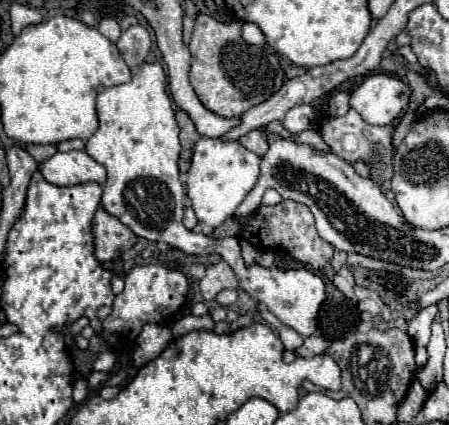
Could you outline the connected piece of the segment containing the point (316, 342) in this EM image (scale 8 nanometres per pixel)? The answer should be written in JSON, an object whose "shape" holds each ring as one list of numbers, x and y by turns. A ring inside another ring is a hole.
{"shape":[[317,334,317,336,311,336,311,338,307,338,307,340,303,342,303,346,297,350,297,356,323,354,323,352,327,350,327,346,329,346,329,342,327,342,321,334]]}

